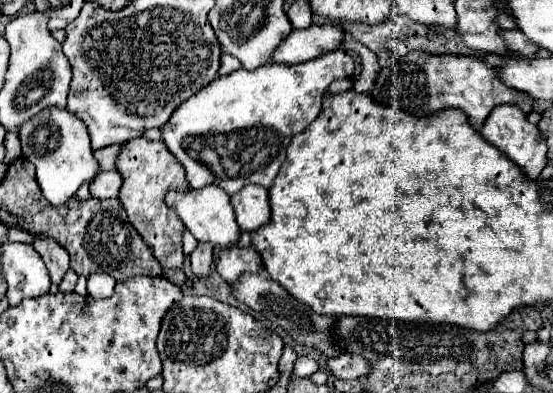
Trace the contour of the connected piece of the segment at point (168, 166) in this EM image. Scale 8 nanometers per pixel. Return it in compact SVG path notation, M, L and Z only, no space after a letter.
M138 137L134 141L128 141L126 145L120 145L120 151L116 157L116 169L124 179L118 199L124 205L130 223L142 235L142 239L148 243L156 261L164 269L180 267L184 263L184 253L182 253L184 225L178 219L178 215L166 207L164 193L170 189L174 189L174 191L188 189L188 181L186 181L182 165L168 151L164 141L150 141L150 139Z

